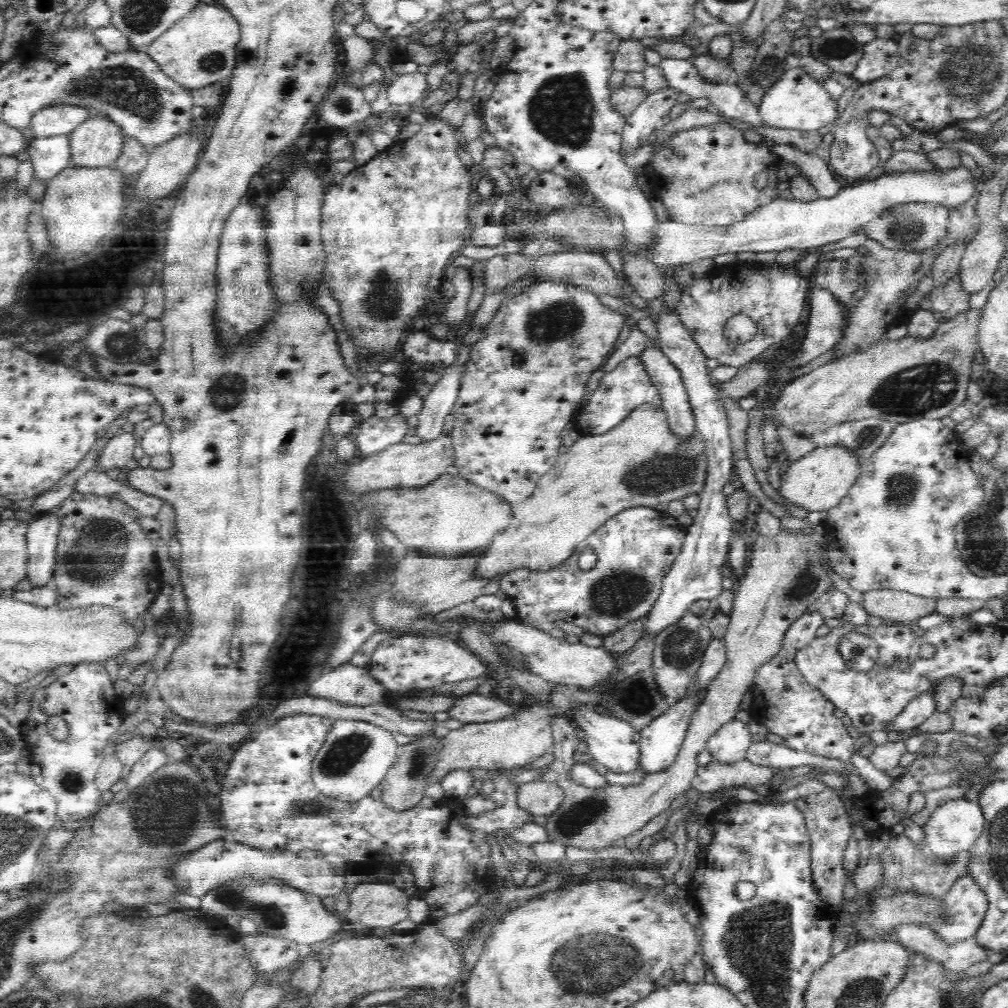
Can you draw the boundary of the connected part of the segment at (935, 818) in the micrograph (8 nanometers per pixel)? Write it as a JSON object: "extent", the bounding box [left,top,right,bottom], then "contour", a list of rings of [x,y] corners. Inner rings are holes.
{"extent":[923,797,985,862],"contour":[[[963,797],[948,800],[932,813],[923,825],[927,838],[926,851],[935,852],[945,862],[947,858],[956,856],[959,852],[969,851],[982,834],[985,826],[985,814],[978,801]]]}

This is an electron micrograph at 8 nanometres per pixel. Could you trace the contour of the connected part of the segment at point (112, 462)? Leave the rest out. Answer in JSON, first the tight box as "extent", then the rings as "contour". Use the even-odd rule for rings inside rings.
{"extent":[99,431,139,471],"contour":[[[122,431],[119,435],[112,436],[99,458],[99,466],[104,471],[125,466],[133,458],[132,450],[138,444],[139,439],[134,431]]]}

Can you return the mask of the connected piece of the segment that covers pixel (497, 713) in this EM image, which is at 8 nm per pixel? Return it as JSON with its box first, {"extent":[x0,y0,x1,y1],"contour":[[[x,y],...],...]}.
{"extent":[445,692,517,723],"contour":[[[475,692],[458,695],[445,708],[448,718],[465,723],[486,722],[510,714],[517,705],[498,697],[482,696]]]}

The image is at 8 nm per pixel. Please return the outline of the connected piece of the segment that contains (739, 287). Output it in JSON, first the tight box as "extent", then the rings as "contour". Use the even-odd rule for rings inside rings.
{"extent":[677,261,812,366],"contour":[[[739,261],[726,265],[714,265],[710,274],[706,278],[696,278],[688,284],[681,294],[681,300],[677,304],[677,311],[680,313],[682,322],[690,330],[693,339],[707,358],[716,358],[722,365],[742,366],[749,363],[753,358],[762,354],[772,345],[780,343],[793,332],[794,326],[798,326],[804,306],[806,306],[806,296],[812,287],[810,278],[802,278],[796,263],[779,264],[778,262],[762,263]],[[736,313],[747,314],[757,326],[757,332],[752,340],[748,342],[734,342],[724,334],[725,322]]]}

